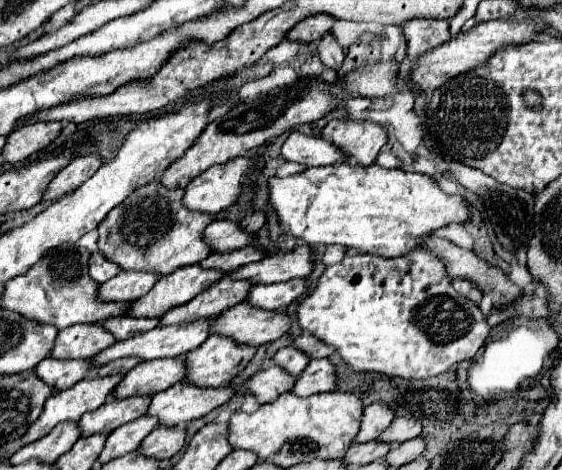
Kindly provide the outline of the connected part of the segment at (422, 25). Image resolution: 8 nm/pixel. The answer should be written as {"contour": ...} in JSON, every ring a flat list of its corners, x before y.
{"contour":[[409,20,403,24,403,32,409,46,409,60,417,60,421,52,429,52,429,48,443,44,451,36,449,20]]}

